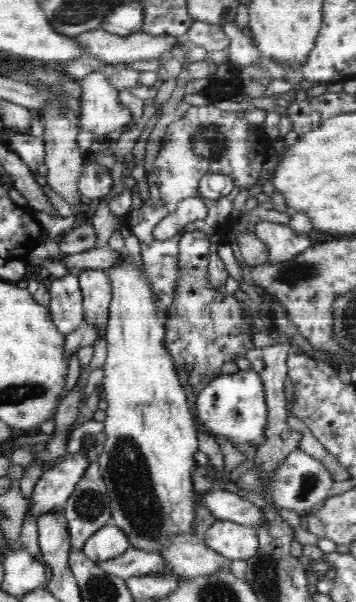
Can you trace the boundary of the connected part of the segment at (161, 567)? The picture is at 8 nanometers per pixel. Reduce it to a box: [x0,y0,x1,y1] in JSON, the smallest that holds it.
[97,549,171,580]

